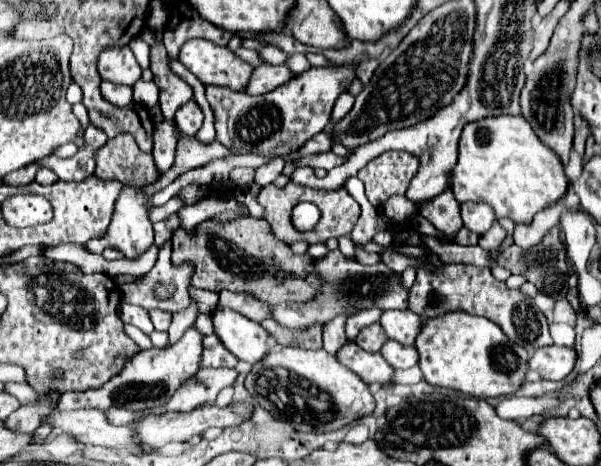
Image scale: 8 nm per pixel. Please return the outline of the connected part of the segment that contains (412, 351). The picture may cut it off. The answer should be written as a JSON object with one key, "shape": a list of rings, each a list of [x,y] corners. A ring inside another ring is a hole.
{"shape":[[[392,340],[384,342],[384,348],[380,350],[380,354],[392,368],[412,368],[418,362],[418,352],[414,346],[402,346]]]}

